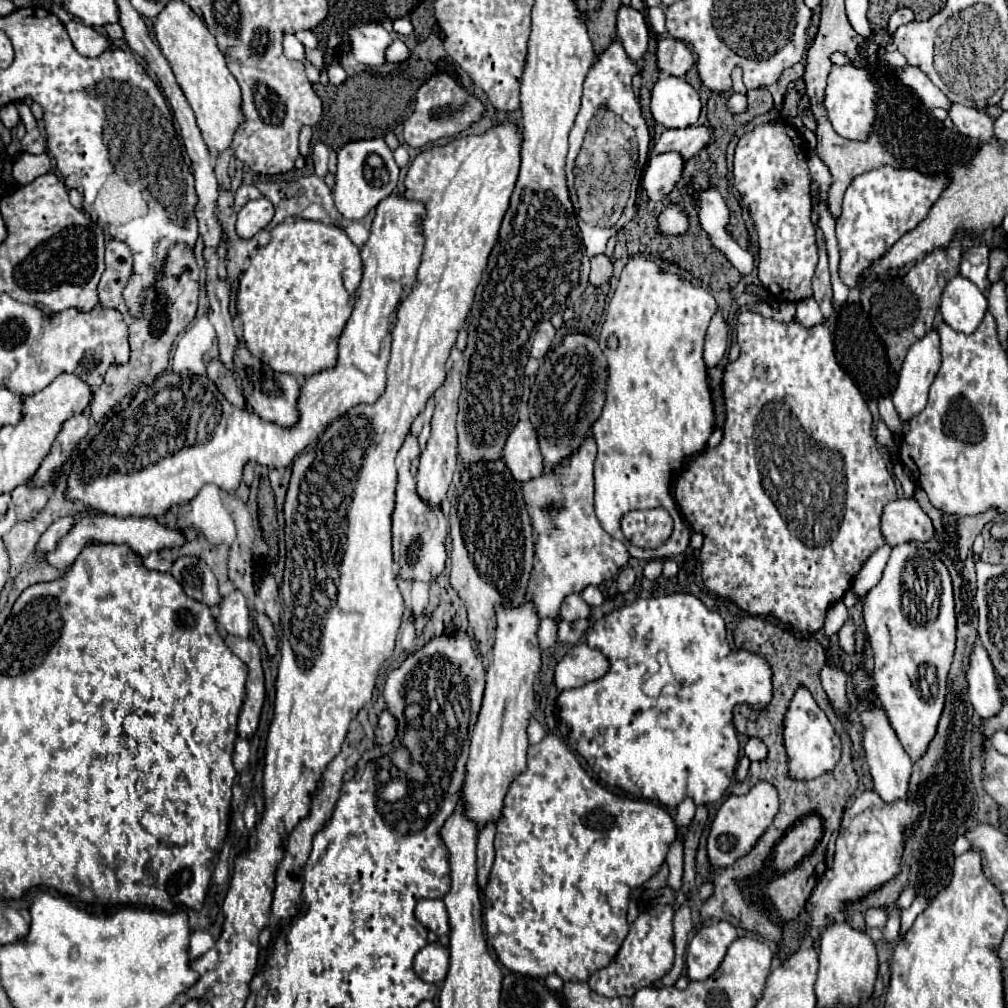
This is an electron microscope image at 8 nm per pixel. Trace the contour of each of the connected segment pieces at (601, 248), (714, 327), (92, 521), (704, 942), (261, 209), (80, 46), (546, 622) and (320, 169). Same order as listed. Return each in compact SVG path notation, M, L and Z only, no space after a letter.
M577 217L577 223L583 236L583 244L587 248L587 256L595 256L605 252L605 244L611 238L611 228L597 228Z
M717 310L715 316L711 318L711 324L707 328L707 336L705 336L705 364L707 368L715 368L723 362L725 354L727 354L727 322L723 318L723 312Z
M89 514L71 528L71 532L59 542L57 550L47 554L45 560L59 570L67 570L85 546L97 544L97 542L99 544L127 544L131 548L131 552L135 552L141 558L147 558L151 552L161 552L167 548L183 546L187 542L187 538L183 536L181 530L169 528L169 526L157 522L155 518L115 518L115 516L107 516L107 514Z
M717 920L705 924L689 944L687 950L687 976L689 980L709 978L725 958L729 944L737 938L733 924Z
M257 198L247 202L239 214L235 230L241 238L253 238L261 228L265 228L273 218L273 204L267 198Z
M69 20L65 24L65 28L67 28L67 34L69 34L73 46L83 56L99 56L103 50L109 48L107 40L95 28L89 28L79 20Z
M543 618L539 628L539 646L541 650L557 644L557 618Z
M319 140L313 144L311 148L311 158L313 158L313 168L315 168L315 174L319 178L323 178L327 174L327 160L329 160L329 152L327 152L327 146Z

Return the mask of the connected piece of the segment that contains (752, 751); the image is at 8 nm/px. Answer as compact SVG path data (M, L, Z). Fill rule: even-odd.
M749 738L745 744L745 756L751 762L763 760L763 758L767 758L767 748L763 746L763 742L759 742L759 738Z

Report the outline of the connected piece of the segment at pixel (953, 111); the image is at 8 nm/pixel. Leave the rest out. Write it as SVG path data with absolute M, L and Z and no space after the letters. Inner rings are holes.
M951 102L951 106L947 108L947 114L961 134L983 140L983 142L991 142L991 126L993 126L991 116L987 116L975 108L957 104L957 102Z

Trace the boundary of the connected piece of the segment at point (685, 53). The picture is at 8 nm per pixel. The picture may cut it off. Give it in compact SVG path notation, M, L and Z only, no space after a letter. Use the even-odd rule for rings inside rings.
M669 36L669 38L659 40L657 62L663 72L683 78L689 72L689 68L695 64L695 58L693 58L691 48L685 42Z

